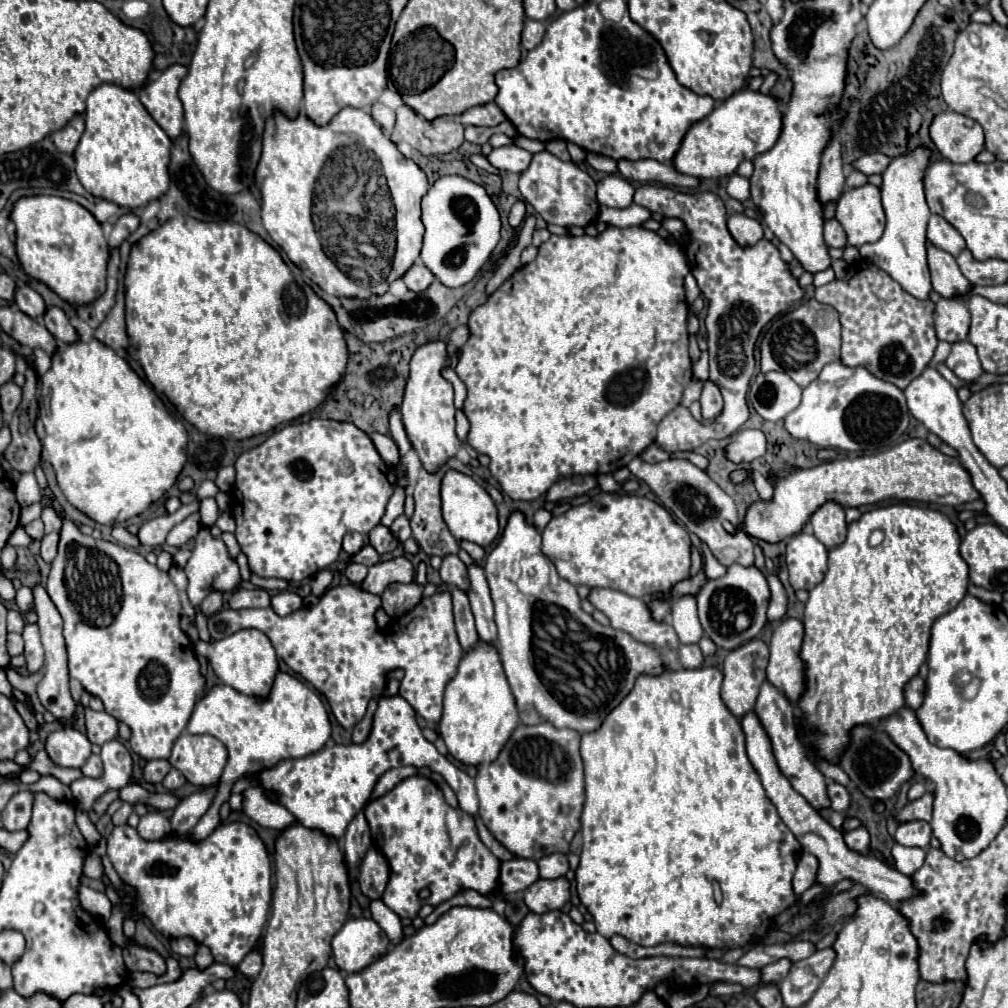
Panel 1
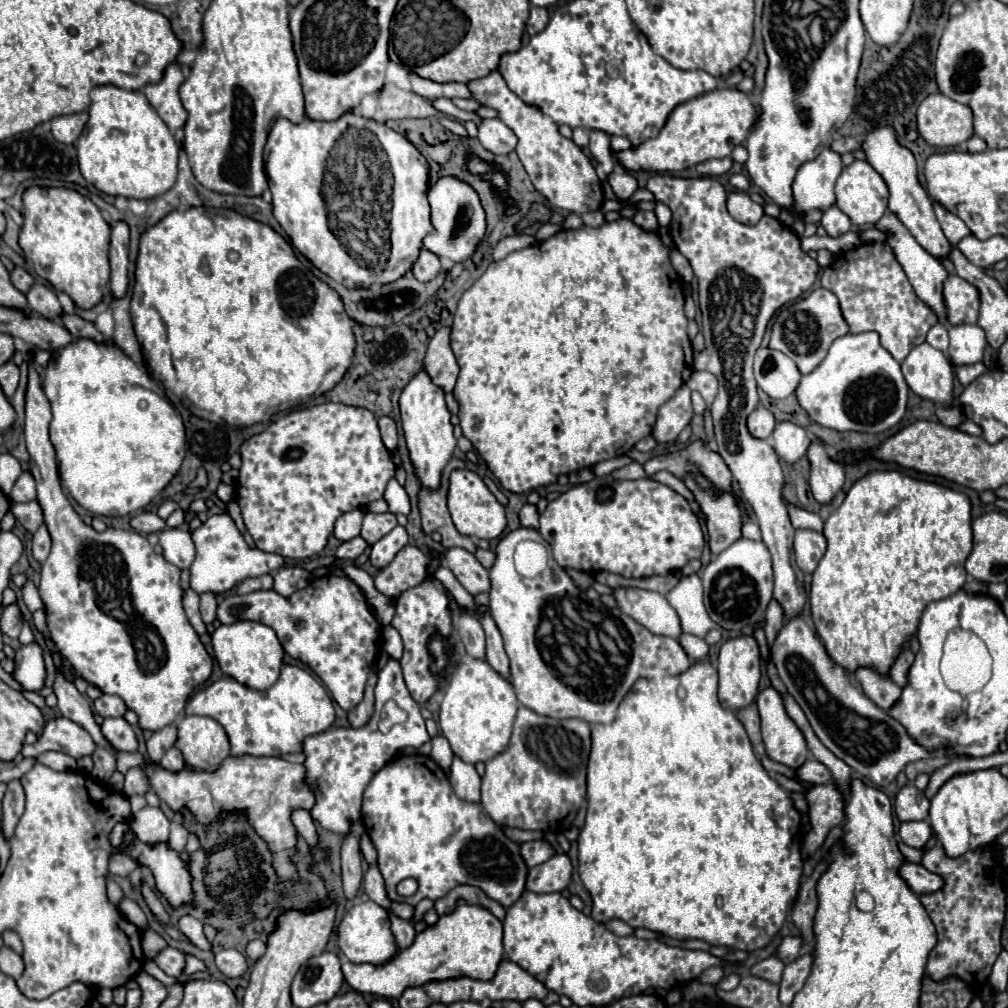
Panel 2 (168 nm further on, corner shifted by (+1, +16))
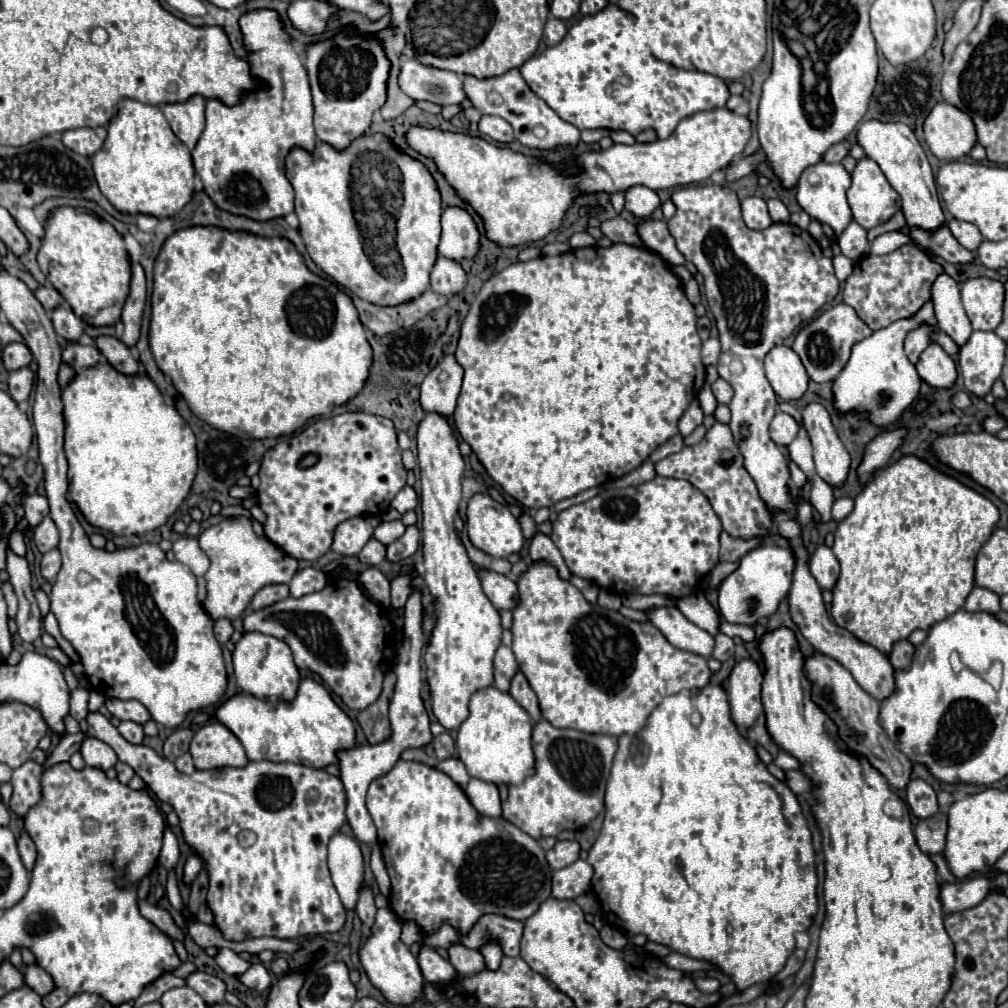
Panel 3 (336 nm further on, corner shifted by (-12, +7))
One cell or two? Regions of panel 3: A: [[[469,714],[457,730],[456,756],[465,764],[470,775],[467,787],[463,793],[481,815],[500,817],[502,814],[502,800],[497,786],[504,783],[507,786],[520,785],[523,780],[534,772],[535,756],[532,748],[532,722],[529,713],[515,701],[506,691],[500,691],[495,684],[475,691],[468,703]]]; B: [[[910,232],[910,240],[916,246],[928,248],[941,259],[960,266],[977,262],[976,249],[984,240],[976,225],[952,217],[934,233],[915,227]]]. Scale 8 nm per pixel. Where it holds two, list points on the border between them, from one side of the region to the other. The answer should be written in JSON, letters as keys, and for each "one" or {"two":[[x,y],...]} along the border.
{"A":{"two":[[471,779],[473,777],[480,778],[492,782],[496,786]]},"B":{"two":[[946,223],[951,235],[962,246],[975,252]]}}

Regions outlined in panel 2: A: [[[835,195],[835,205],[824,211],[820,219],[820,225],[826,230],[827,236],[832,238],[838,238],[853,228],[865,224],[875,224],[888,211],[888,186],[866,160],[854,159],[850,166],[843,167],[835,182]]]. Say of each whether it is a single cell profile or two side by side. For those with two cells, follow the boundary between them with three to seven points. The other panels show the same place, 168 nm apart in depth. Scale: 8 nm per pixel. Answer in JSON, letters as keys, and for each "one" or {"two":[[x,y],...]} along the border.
{"A":{"two":[[835,204],[846,216],[854,227]]}}

